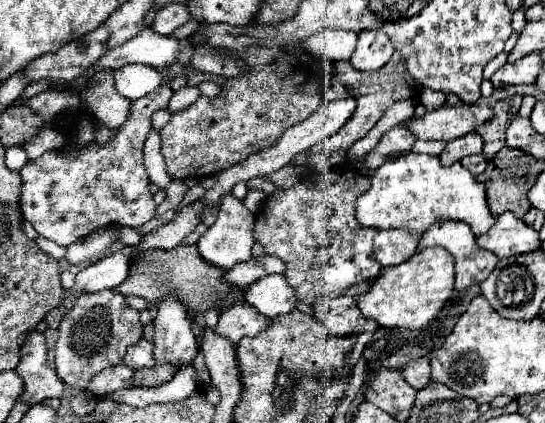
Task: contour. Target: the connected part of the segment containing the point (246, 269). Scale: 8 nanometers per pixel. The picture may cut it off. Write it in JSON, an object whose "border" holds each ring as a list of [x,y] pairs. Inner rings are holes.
{"border":[[[260,256],[260,258],[250,258],[242,264],[236,264],[234,268],[224,272],[224,280],[230,282],[230,286],[244,290],[248,288],[252,282],[260,280],[262,276],[268,274],[282,274],[286,270],[284,262],[276,256]]]}

